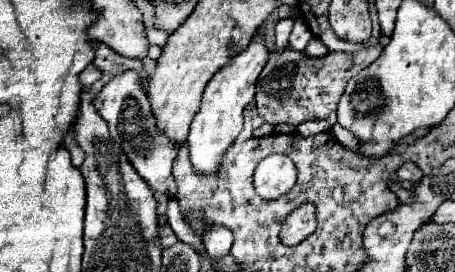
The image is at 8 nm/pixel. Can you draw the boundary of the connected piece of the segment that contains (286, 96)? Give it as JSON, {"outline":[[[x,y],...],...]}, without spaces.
{"outline":[[[380,45],[358,49],[356,53],[328,53],[326,57],[308,57],[306,53],[284,49],[282,55],[276,49],[270,51],[270,61],[258,77],[256,85],[256,111],[270,125],[300,125],[304,121],[326,119],[330,111],[338,107],[340,95],[348,85],[348,79],[358,75],[364,67],[378,59]]]}

